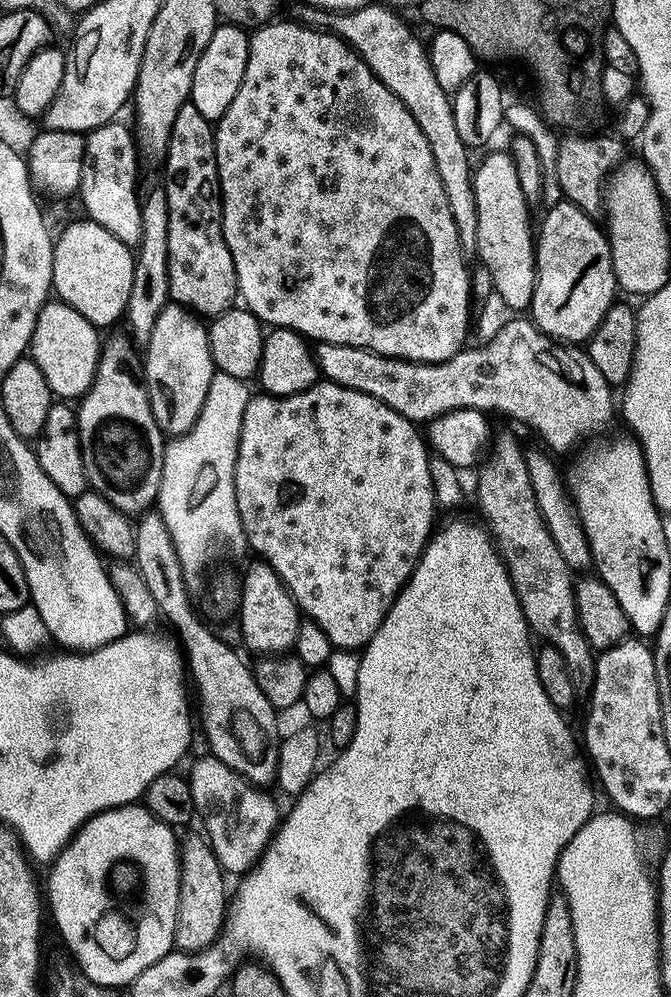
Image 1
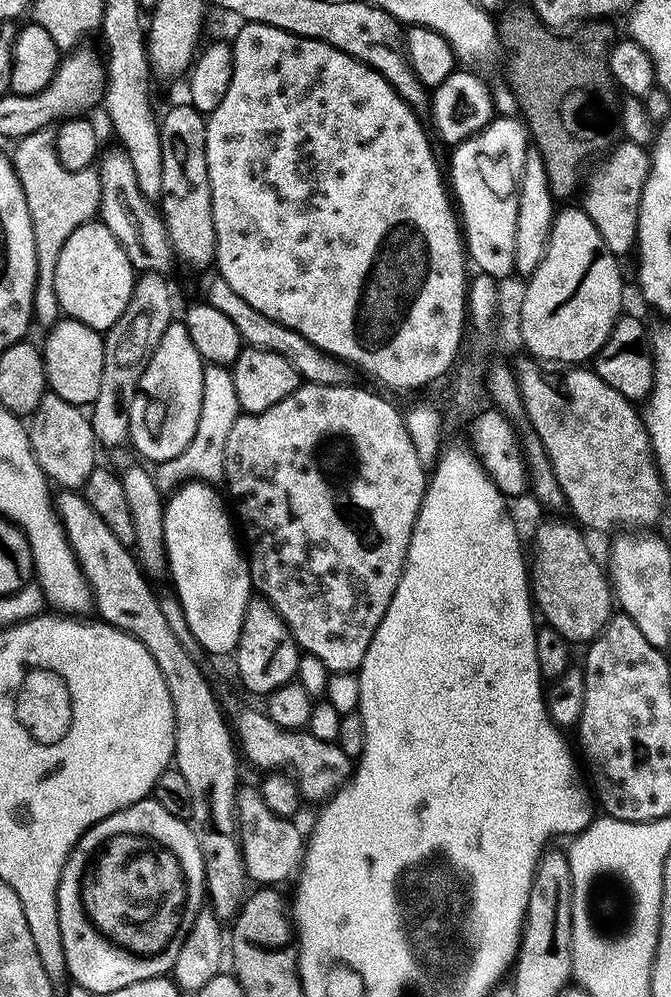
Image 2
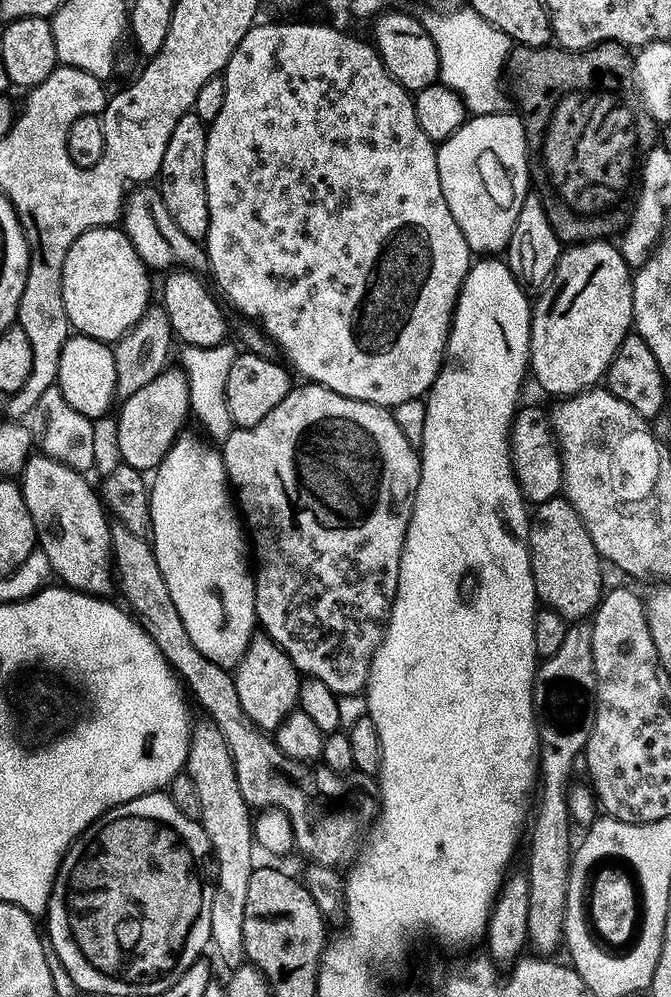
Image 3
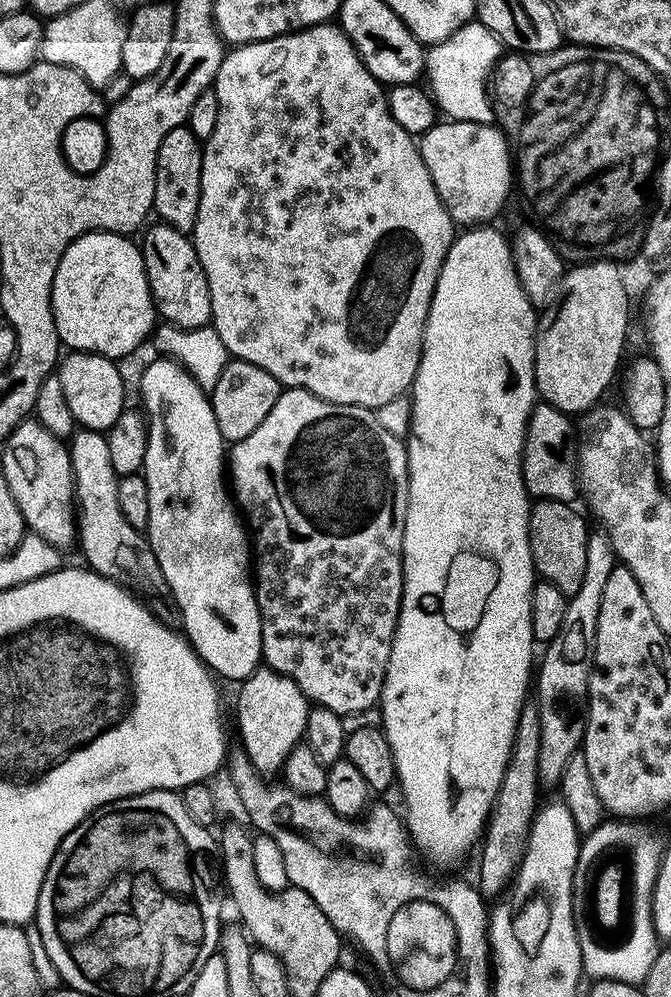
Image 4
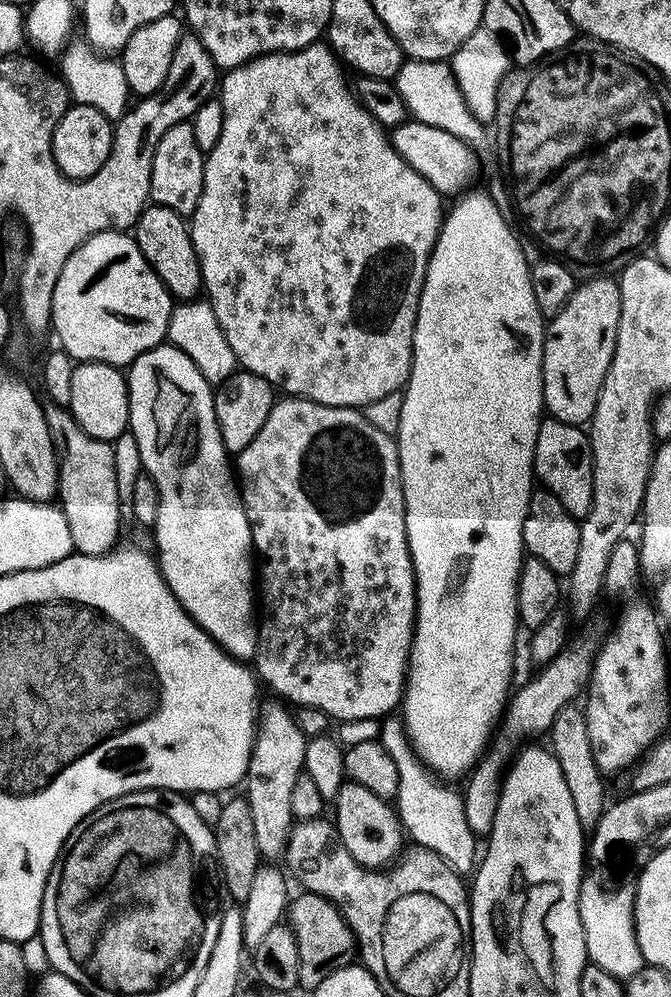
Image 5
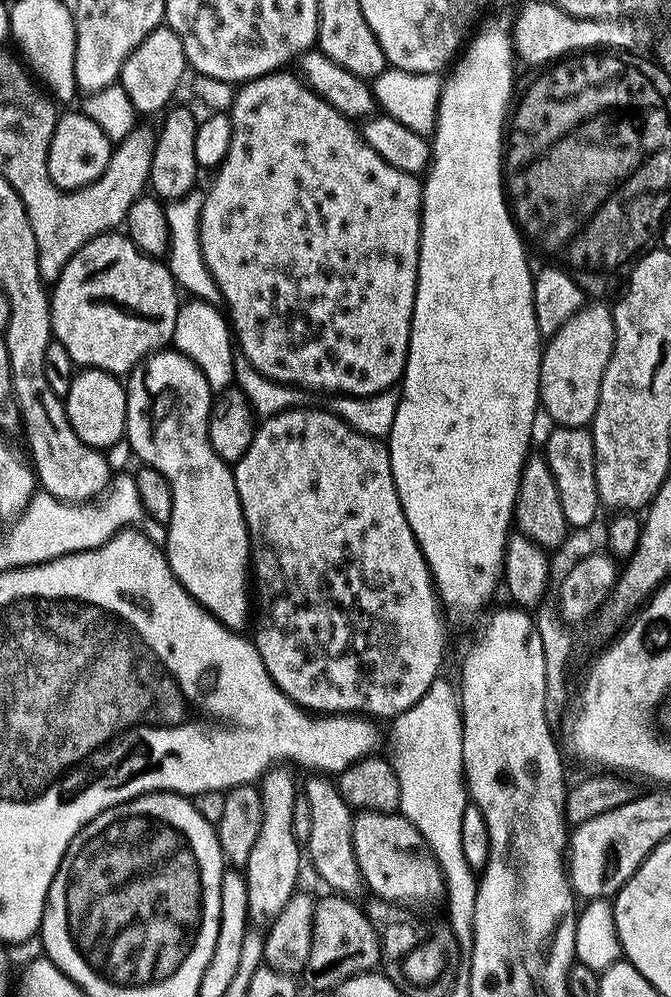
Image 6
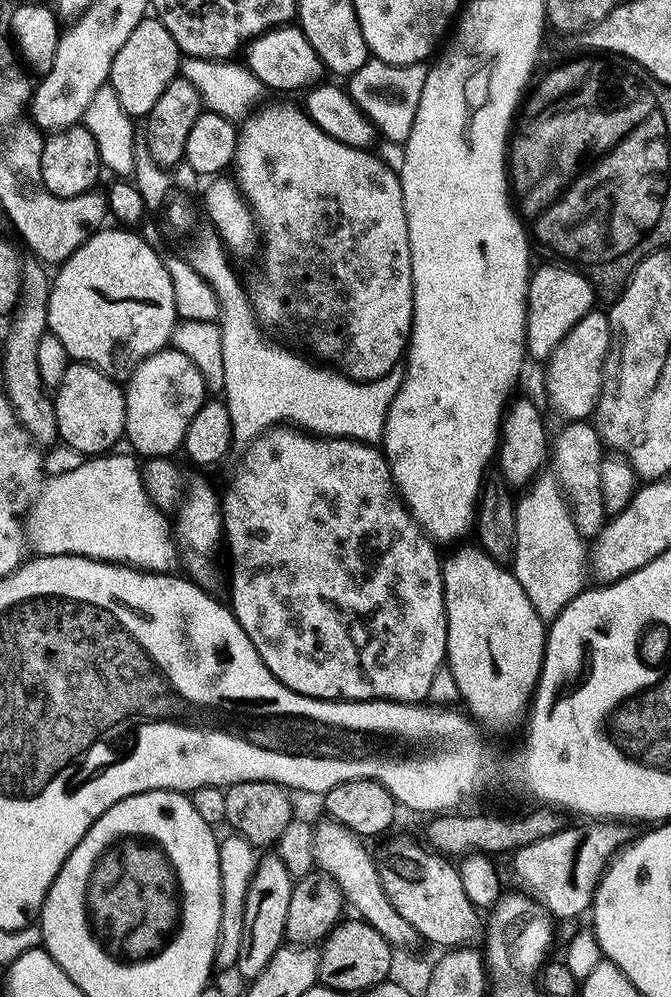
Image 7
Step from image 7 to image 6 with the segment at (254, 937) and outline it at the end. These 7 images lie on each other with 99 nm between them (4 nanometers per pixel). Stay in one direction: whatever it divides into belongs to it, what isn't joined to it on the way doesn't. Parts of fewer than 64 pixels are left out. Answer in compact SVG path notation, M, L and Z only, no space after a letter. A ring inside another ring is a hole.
M273 766L260 777L260 801L262 802L262 824L254 850L250 850L246 865L248 882L248 918L253 925L267 926L280 913L282 906L297 891L296 879L300 876L302 844L294 834L294 802L298 798L298 784L292 781L287 767Z

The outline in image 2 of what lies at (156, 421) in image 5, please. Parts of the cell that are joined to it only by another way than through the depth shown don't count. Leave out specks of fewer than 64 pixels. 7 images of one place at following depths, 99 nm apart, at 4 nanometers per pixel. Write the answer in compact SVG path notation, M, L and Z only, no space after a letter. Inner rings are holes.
M194 480L185 482L167 497L164 507L164 548L168 551L167 571L172 572L174 595L180 601L186 626L190 626L190 634L199 642L201 649L212 656L224 656L235 653L238 638L242 634L242 622L246 618L249 600L254 596L252 574L248 566L242 544L236 541L232 533L234 520L224 509L225 497L215 492L211 483Z

